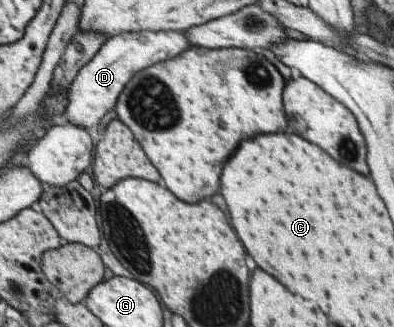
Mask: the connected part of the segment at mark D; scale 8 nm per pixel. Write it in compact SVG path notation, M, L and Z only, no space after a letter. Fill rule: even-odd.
M141 30L121 33L109 37L95 57L83 65L75 81L71 83L69 104L63 120L75 125L91 128L91 126L104 126L109 117L109 110L116 110L119 95L127 88L131 81L143 68L157 64L159 60L169 60L179 56L187 46L186 34L179 30Z

